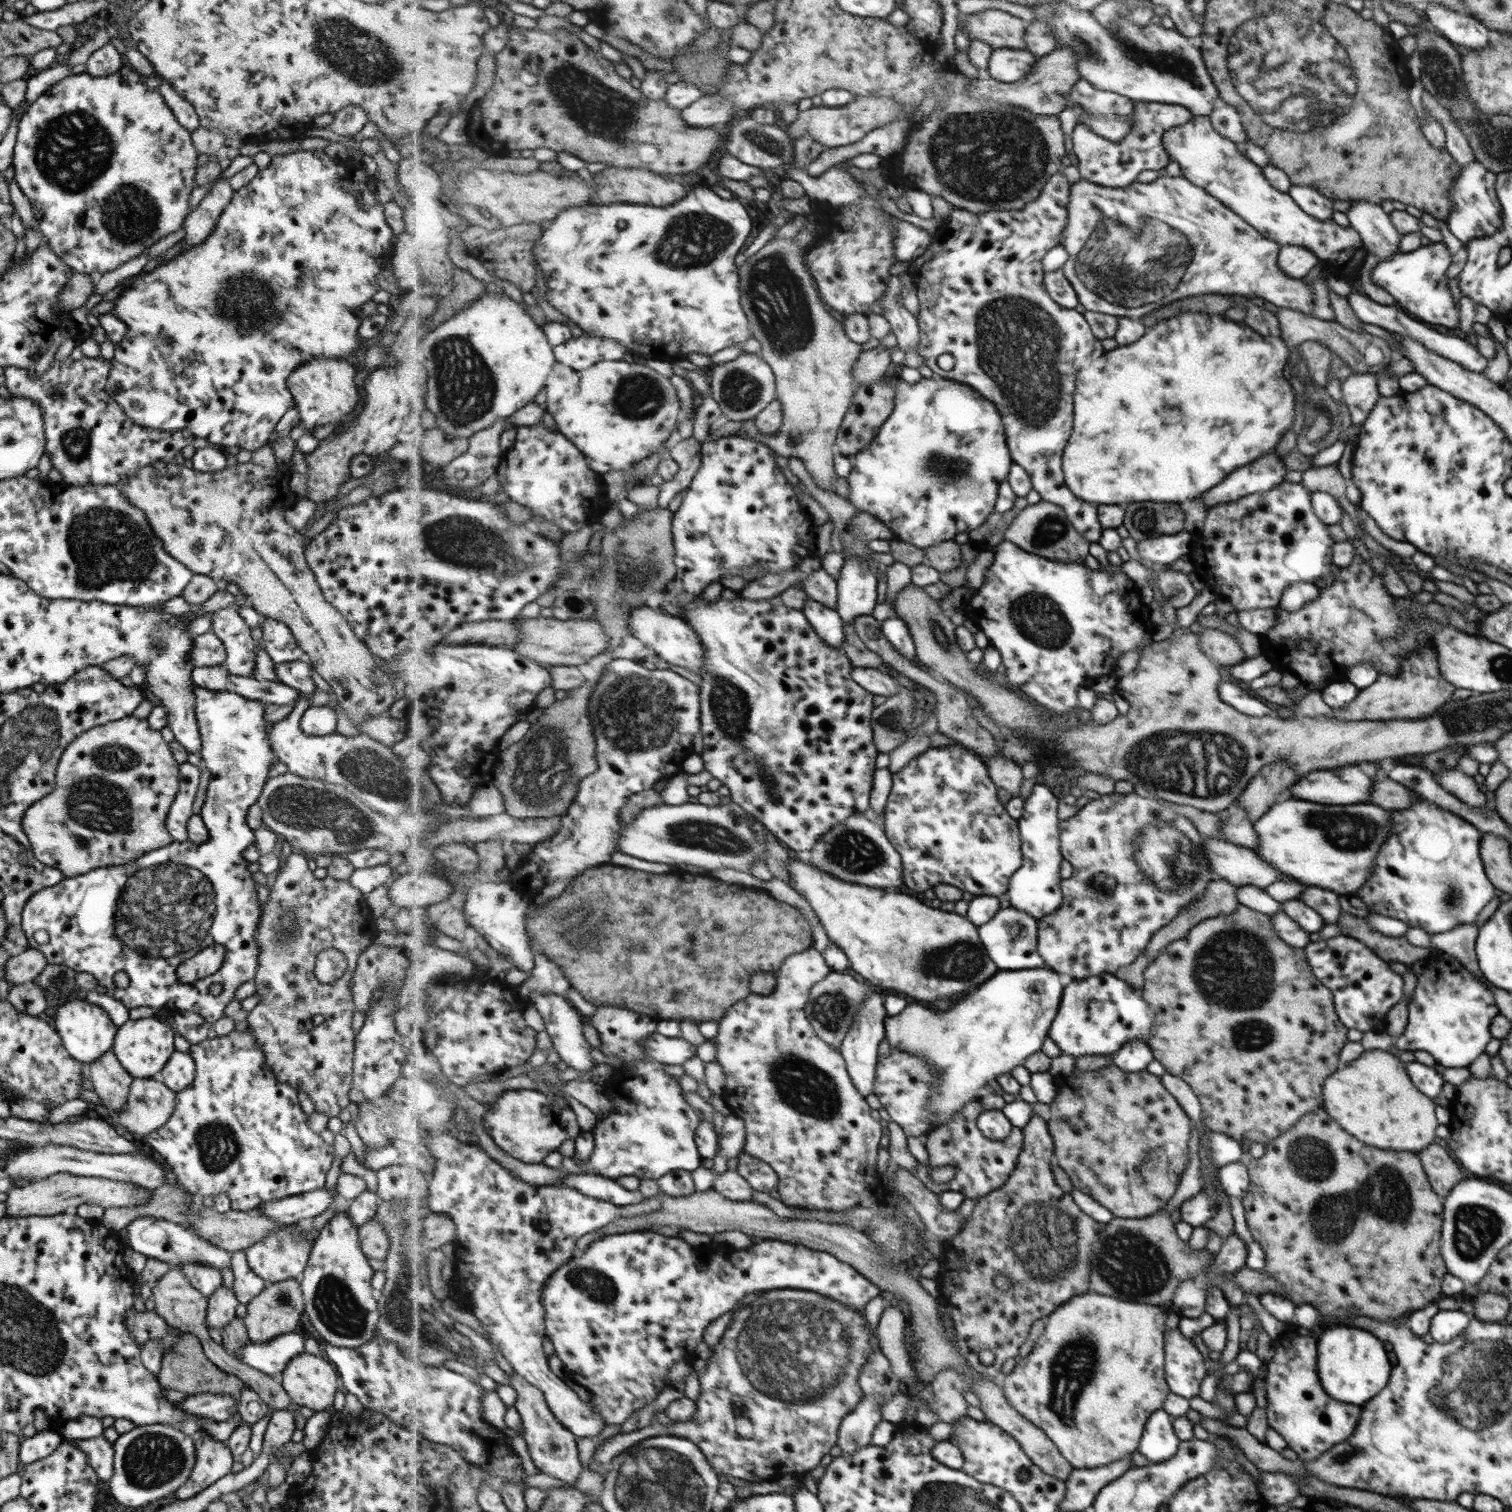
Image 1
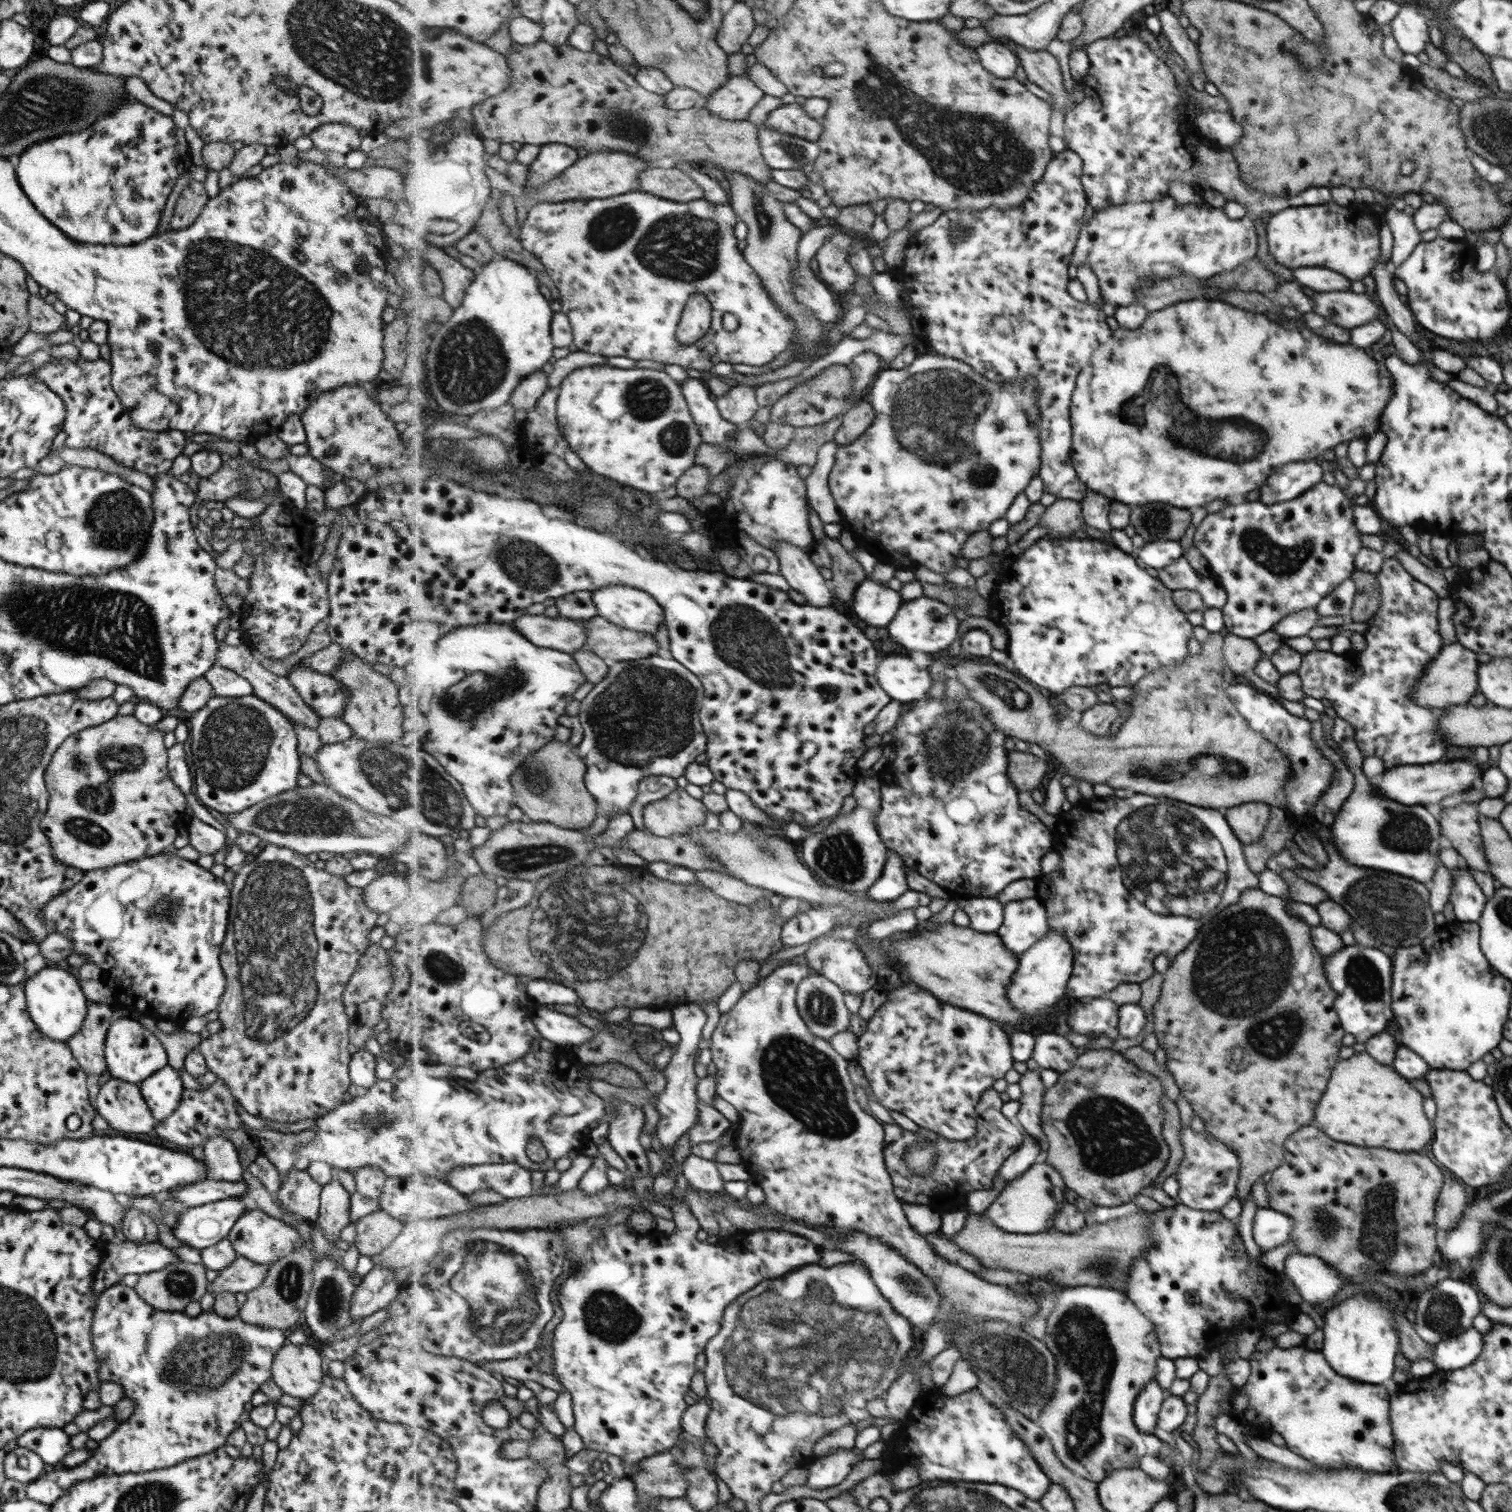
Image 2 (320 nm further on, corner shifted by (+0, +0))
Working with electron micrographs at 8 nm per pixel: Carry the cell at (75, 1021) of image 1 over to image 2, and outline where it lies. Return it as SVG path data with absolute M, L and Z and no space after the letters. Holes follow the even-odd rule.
M43 967L28 976L22 984L26 1011L37 1030L48 1039L66 1042L74 1032L78 1031L86 1006L89 1002L81 992L77 979L72 973L57 968Z

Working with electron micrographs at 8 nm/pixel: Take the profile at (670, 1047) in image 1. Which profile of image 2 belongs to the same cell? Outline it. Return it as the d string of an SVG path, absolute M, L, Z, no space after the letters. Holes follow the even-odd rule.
M550 1005L540 1006L532 1019L542 1038L561 1048L585 1045L593 1038L593 1029L584 1026L576 1017L557 1012Z

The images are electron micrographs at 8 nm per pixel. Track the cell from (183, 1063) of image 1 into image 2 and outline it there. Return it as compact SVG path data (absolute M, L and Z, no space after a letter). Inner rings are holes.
M169 1065L144 1078L138 1086L155 1124L167 1119L179 1105L183 1087L178 1072Z

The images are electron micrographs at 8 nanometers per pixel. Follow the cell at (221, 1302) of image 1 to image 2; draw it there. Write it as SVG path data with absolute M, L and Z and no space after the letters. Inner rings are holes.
M236 1255L229 1266L218 1271L217 1277L211 1283L208 1282L206 1292L209 1292L212 1296L215 1293L222 1292L233 1294L249 1292L263 1282L267 1269L267 1265L260 1265L244 1256Z

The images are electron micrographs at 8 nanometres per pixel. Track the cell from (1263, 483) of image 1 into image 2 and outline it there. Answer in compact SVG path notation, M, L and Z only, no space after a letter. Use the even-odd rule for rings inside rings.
M1314 459L1284 464L1271 471L1259 488L1258 500L1263 504L1291 500L1324 479L1328 477Z

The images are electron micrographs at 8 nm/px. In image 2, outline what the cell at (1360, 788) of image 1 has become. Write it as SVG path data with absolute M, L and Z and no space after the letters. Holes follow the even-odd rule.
M1465 758L1465 762L1439 762L1439 764L1423 764L1423 766L1403 766L1403 768L1391 768L1383 776L1378 776L1373 780L1375 790L1378 793L1383 792L1383 796L1404 804L1405 806L1424 805L1429 808L1435 807L1448 796L1458 795L1466 791L1474 784L1480 783L1482 772L1479 770L1479 764L1472 758Z

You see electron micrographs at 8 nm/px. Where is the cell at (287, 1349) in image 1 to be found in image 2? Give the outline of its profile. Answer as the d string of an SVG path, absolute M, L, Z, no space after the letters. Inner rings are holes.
M115 1283L109 1288L103 1289L96 1298L94 1311L92 1314L92 1323L90 1326L93 1354L97 1356L98 1362L97 1377L101 1383L115 1383L122 1386L124 1398L134 1402L133 1412L130 1417L115 1428L114 1432L108 1434L103 1440L98 1441L97 1447L92 1453L78 1465L72 1467L49 1467L39 1475L35 1480L28 1482L25 1486L25 1496L28 1499L35 1500L41 1504L50 1505L55 1502L68 1488L71 1488L79 1480L91 1480L92 1477L101 1474L120 1474L128 1472L149 1472L157 1469L167 1468L179 1463L185 1459L193 1459L194 1456L201 1456L216 1450L217 1447L225 1446L227 1436L232 1430L240 1427L239 1416L243 1412L243 1404L250 1401L250 1396L257 1391L261 1384L265 1383L271 1377L270 1364L272 1363L275 1351L286 1341L287 1333L281 1329L260 1327L259 1325L247 1324L243 1322L238 1315L231 1318L223 1318L215 1314L201 1311L197 1316L189 1318L182 1311L160 1311L141 1300L134 1291L134 1287L127 1287L124 1284Z

